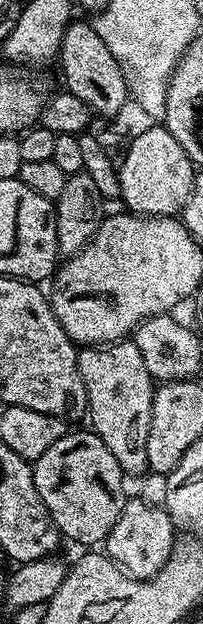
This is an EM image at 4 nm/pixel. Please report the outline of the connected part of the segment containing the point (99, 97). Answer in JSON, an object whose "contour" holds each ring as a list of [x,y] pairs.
{"contour":[[[70,23],[69,28],[63,34],[63,42],[59,53],[59,65],[61,64],[61,76],[65,79],[64,87],[75,98],[80,98],[89,107],[90,113],[101,116],[117,116],[124,106],[125,100],[130,99],[129,87],[125,84],[125,75],[115,62],[115,54],[107,50],[103,38],[93,29],[92,23]]]}

